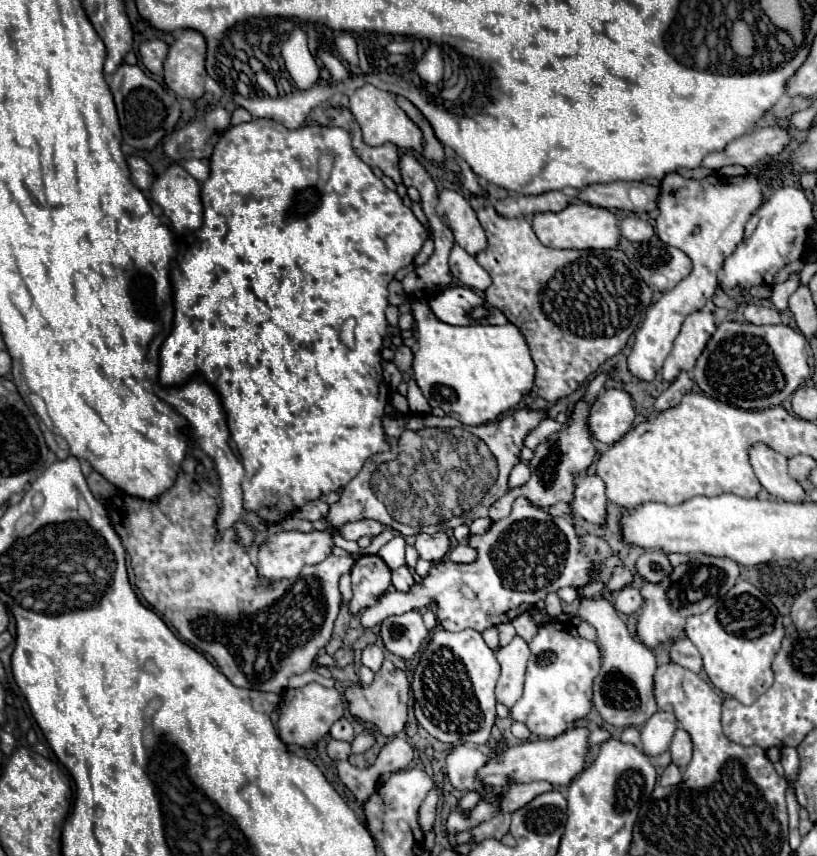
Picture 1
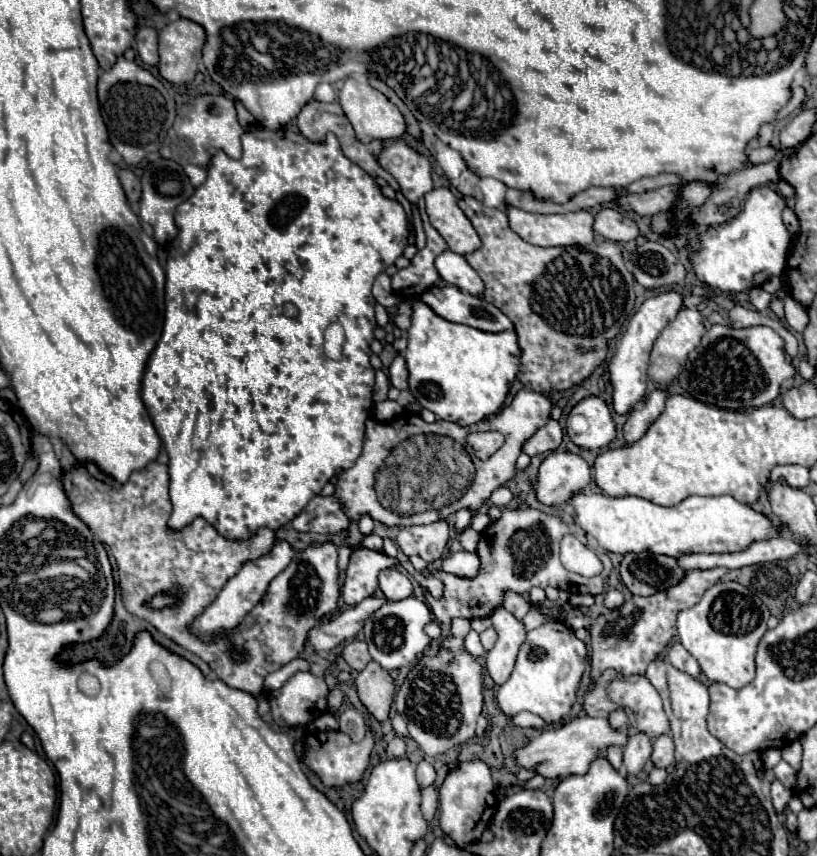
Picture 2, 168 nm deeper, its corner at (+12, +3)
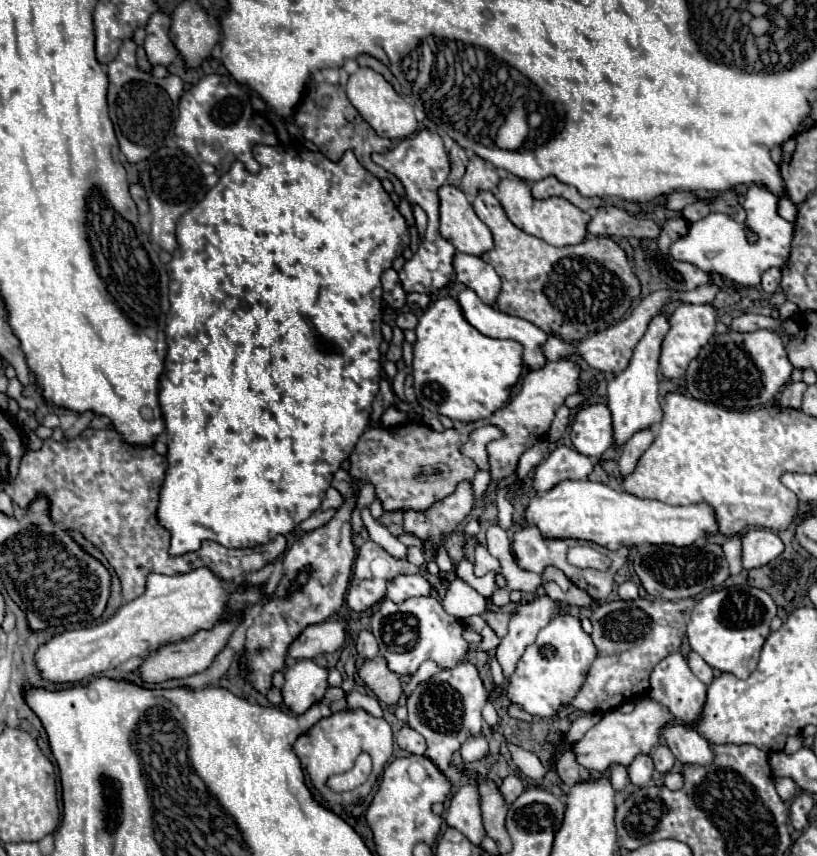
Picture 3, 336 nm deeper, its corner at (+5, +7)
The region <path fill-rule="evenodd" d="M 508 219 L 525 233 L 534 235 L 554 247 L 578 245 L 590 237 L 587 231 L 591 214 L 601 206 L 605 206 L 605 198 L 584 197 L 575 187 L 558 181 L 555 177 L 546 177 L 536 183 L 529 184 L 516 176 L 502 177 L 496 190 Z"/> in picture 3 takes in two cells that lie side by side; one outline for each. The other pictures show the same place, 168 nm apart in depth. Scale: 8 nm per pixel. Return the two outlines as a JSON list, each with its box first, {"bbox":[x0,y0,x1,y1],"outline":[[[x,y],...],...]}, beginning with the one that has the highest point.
[{"bbox":[496,176,592,247],"outline":[[[516,176],[502,177],[496,190],[496,196],[508,219],[518,229],[546,241],[549,245],[554,247],[578,245],[590,237],[587,227],[592,219],[591,212],[582,211],[561,197],[550,197],[546,200],[534,199],[532,192],[530,192],[529,183],[521,181]]]},{"bbox":[529,177,605,213],"outline":[[[555,177],[540,179],[540,181],[536,181],[536,183],[529,184],[529,187],[534,199],[546,200],[550,199],[550,197],[561,197],[561,199],[570,201],[570,203],[578,207],[578,209],[591,213],[593,213],[596,208],[605,206],[605,198],[584,197],[578,193],[575,187],[562,183]]]}]

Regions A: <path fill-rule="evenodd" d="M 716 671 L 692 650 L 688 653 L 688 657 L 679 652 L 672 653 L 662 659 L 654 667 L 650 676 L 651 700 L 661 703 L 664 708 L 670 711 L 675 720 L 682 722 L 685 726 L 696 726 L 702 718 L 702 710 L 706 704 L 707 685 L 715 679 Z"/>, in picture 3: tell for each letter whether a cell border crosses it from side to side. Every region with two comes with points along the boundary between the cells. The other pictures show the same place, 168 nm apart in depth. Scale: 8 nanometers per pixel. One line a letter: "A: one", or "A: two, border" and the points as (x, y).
A: two, border (686, 658), (687, 666), (706, 685)

